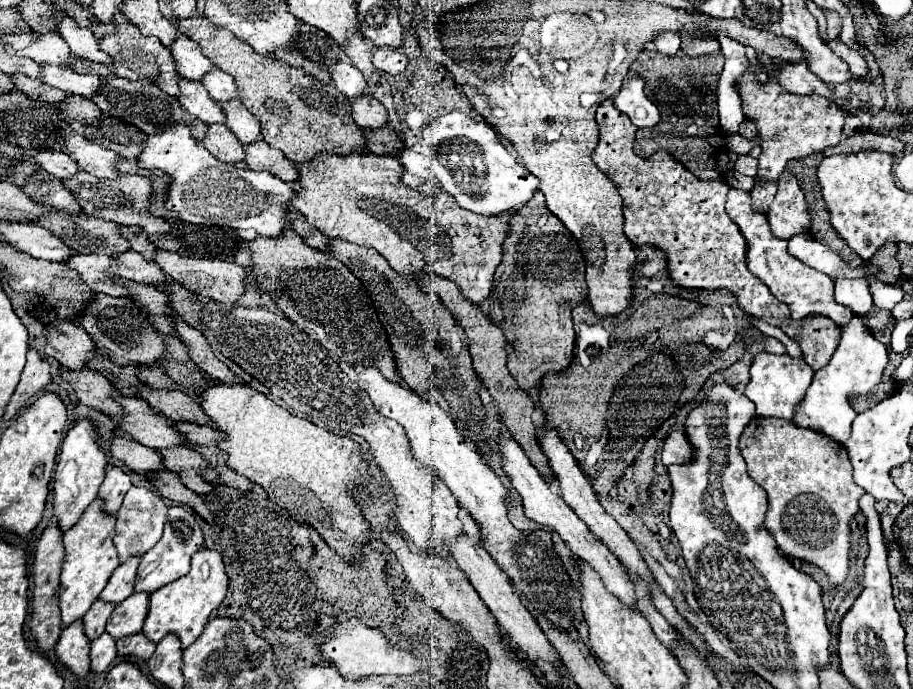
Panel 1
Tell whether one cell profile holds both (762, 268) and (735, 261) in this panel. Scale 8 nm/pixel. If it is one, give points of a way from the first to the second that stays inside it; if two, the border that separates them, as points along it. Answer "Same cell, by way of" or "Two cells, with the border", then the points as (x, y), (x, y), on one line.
Two cells, with the border (742, 235), (745, 239), (745, 256), (748, 271), (753, 276), (756, 276), (757, 280), (767, 285), (772, 294)

